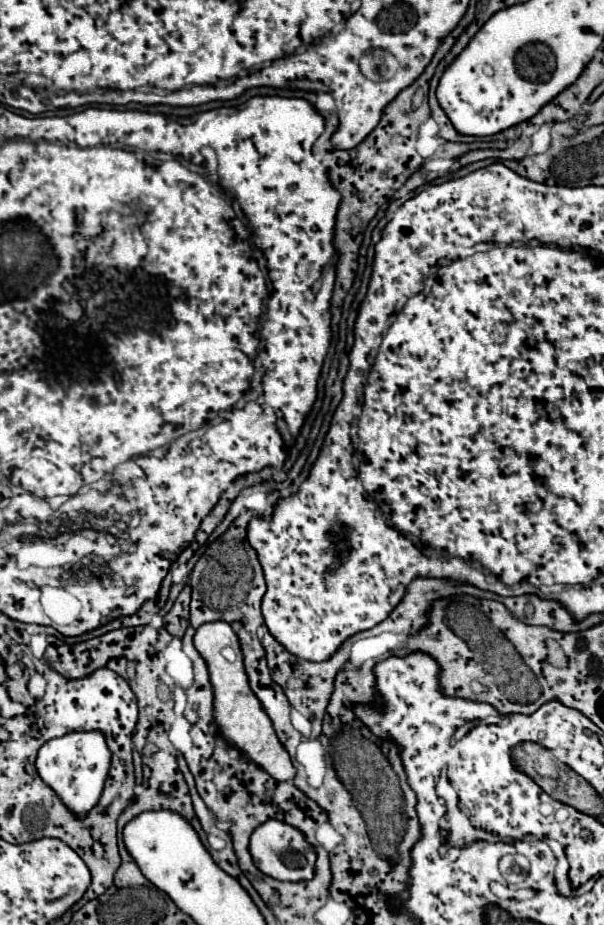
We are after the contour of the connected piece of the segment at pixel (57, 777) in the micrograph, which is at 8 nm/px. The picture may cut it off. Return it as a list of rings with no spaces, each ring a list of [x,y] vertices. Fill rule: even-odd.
[[[68,732],[60,738],[48,740],[38,750],[36,772],[58,794],[58,798],[76,818],[86,818],[88,810],[92,810],[100,800],[110,770],[110,756],[112,754],[106,746],[102,732]]]

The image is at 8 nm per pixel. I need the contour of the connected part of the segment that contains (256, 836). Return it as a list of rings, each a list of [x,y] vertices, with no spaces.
[[[268,820],[254,830],[254,834],[250,838],[250,854],[256,862],[256,868],[276,880],[302,882],[302,880],[314,878],[314,870],[316,870],[314,868],[314,864],[316,864],[314,846],[306,842],[306,836],[298,828],[294,828],[282,820]]]

